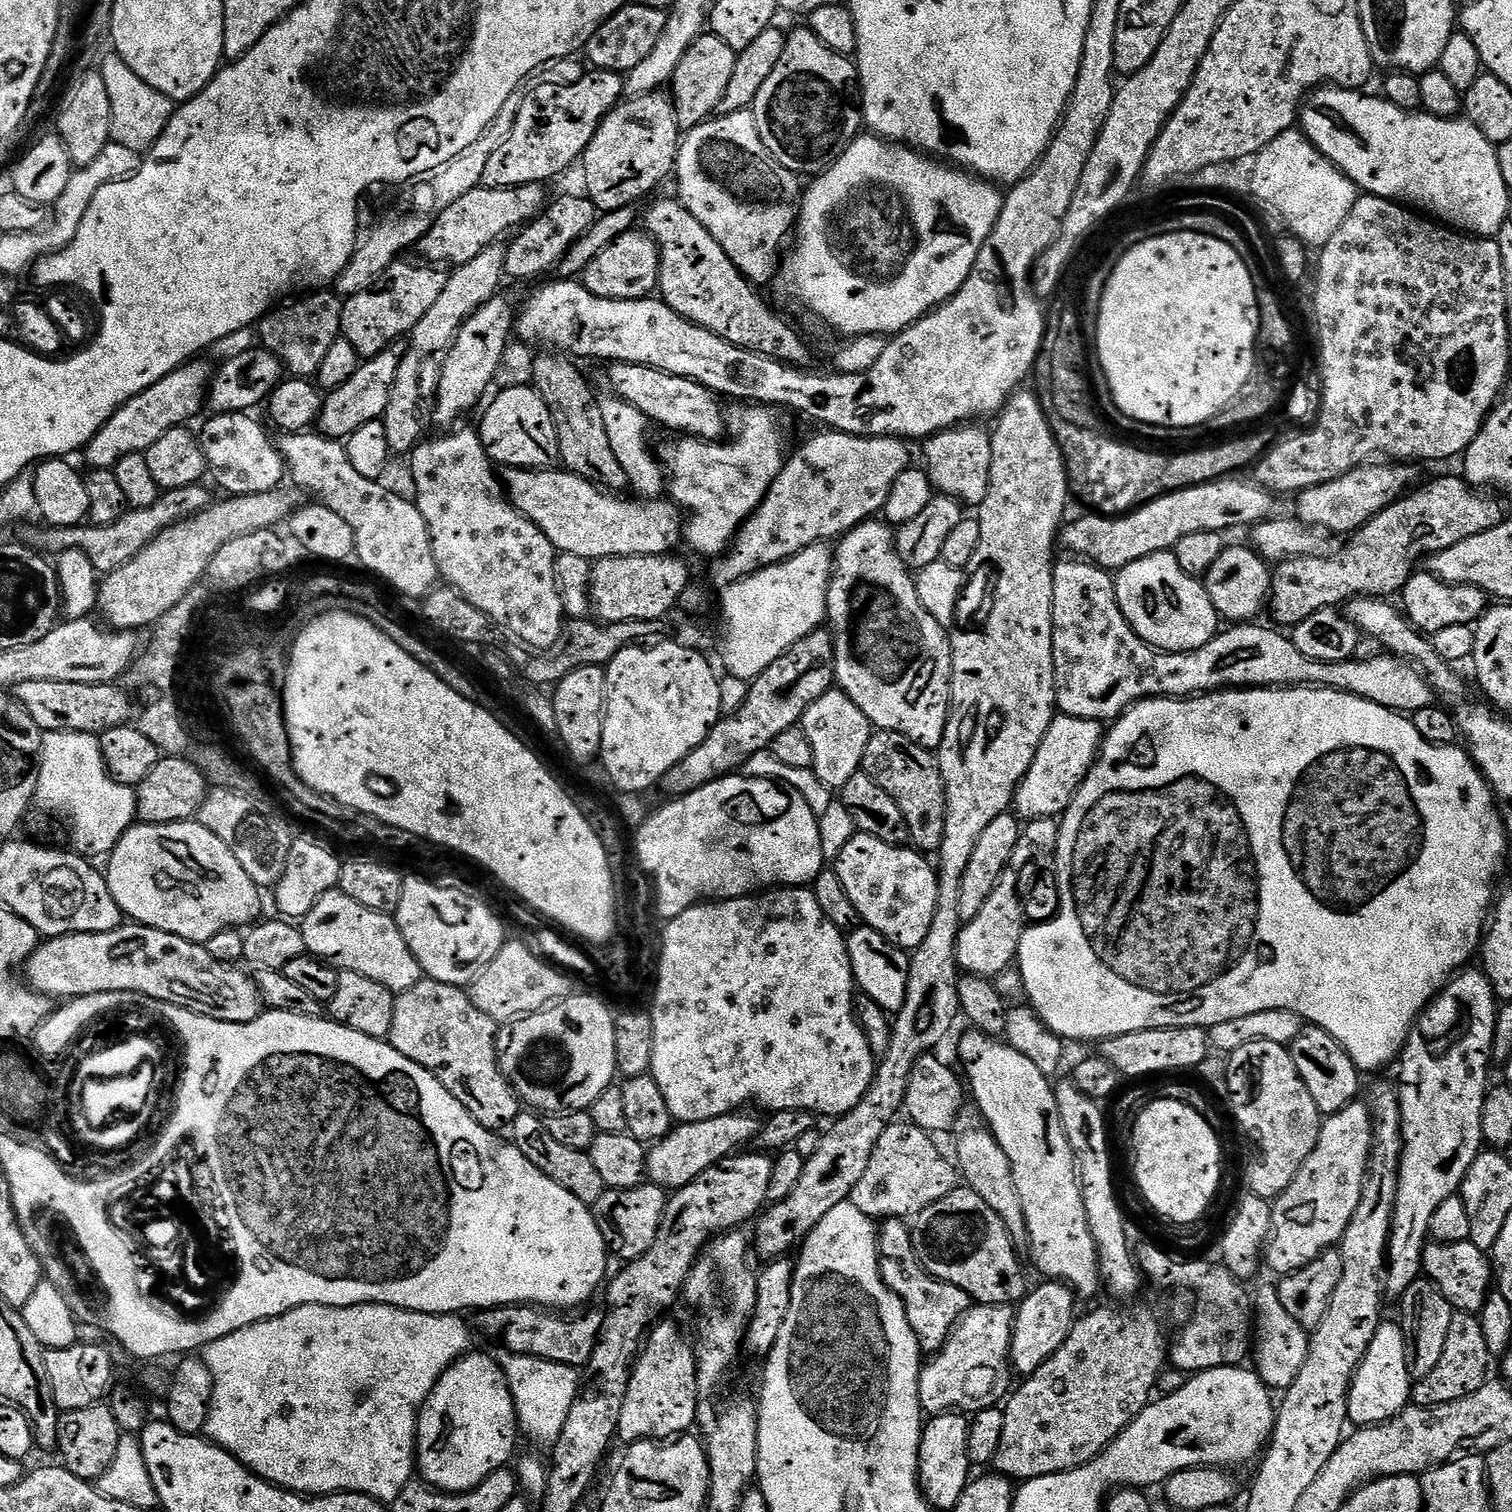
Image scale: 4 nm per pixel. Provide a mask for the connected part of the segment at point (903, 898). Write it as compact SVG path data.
M857 832L834 861L834 871L842 878L842 886L846 886L846 894L850 894L861 921L905 950L922 946L938 906L936 870L923 859L927 860L915 847L887 844Z

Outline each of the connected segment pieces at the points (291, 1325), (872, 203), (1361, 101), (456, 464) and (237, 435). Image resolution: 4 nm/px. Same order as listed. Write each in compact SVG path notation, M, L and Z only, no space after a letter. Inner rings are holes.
M307 1304L301 1308L292 1308L286 1314L269 1320L259 1320L256 1324L226 1338L218 1338L202 1349L202 1359L214 1378L214 1394L208 1421L203 1435L212 1443L225 1448L236 1460L240 1460L256 1476L308 1498L319 1498L345 1492L356 1492L359 1496L368 1496L371 1500L391 1502L398 1494L413 1483L416 1463L416 1427L420 1417L420 1408L426 1402L430 1390L442 1378L442 1374L455 1360L460 1359L473 1347L473 1329L459 1315L439 1316L425 1312L411 1312L405 1308L391 1308L388 1304L355 1304L349 1308L331 1308L321 1304Z
M861 134L853 140L847 150L831 164L825 172L820 173L811 181L812 184L803 189L798 205L798 235L796 240L796 253L783 261L778 276L788 283L788 292L797 296L814 315L825 320L836 332L841 332L844 338L854 336L874 335L891 338L897 332L905 332L910 325L928 315L933 308L953 296L966 282L966 278L974 271L974 262L978 258L978 250L990 238L992 227L998 222L1000 211L1004 205L1005 193L995 183L983 178L977 178L973 173L947 162L941 162L931 155L925 154L909 145L891 140L875 134Z
M1325 86L1317 88L1303 101L1302 107L1298 112L1298 124L1305 136L1312 145L1324 155L1330 162L1334 162L1334 166L1338 166L1350 177L1361 193L1369 196L1381 196L1387 200L1395 200L1398 204L1411 206L1413 209L1419 210L1421 213L1427 214L1429 217L1435 218L1439 223L1455 228L1458 232L1463 232L1470 236L1478 236L1481 238L1499 237L1502 230L1502 222L1506 218L1506 210L1510 207L1510 189L1506 186L1506 182L1502 182L1502 169L1498 166L1498 154L1496 153L1496 145L1489 142L1482 134L1482 130L1478 130L1466 118L1449 118L1447 116L1431 116L1423 110L1409 110L1399 108L1393 104L1391 100L1383 95L1367 96L1367 91L1353 90L1350 88L1334 88Z
M475 427L440 436L437 440L425 439L410 453L412 460L412 484L416 487L414 503L426 518L428 533L432 539L432 553L436 559L436 571L445 585L459 590L482 614L486 614L505 633L513 632L515 639L536 650L553 648L564 635L566 613L562 594L556 581L556 547L502 495L502 480L488 459Z
M222 412L206 421L204 432L199 433L210 476L216 479L218 487L225 488L225 493L234 496L269 492L286 480L284 456L277 441L271 440L269 429L264 429L252 416L255 415L248 412Z

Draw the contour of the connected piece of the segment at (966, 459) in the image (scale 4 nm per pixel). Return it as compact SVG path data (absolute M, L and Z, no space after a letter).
M965 422L954 428L946 428L943 432L934 432L927 437L924 444L923 467L928 473L933 489L941 496L949 496L965 506L979 506L986 498L986 490L990 486L990 458L992 457L992 433L986 427L979 428L979 423Z

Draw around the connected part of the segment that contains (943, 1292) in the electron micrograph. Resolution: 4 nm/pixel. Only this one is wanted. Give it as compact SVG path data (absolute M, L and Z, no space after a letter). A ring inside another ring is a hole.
M888 1218L879 1225L878 1247L880 1277L884 1279L885 1286L902 1302L906 1318L910 1322L910 1330L914 1330L920 1343L921 1353L939 1352L956 1323L968 1313L974 1302L966 1294L966 1290L958 1290L958 1286L950 1286L936 1279L921 1266L912 1241L912 1229L903 1219Z

